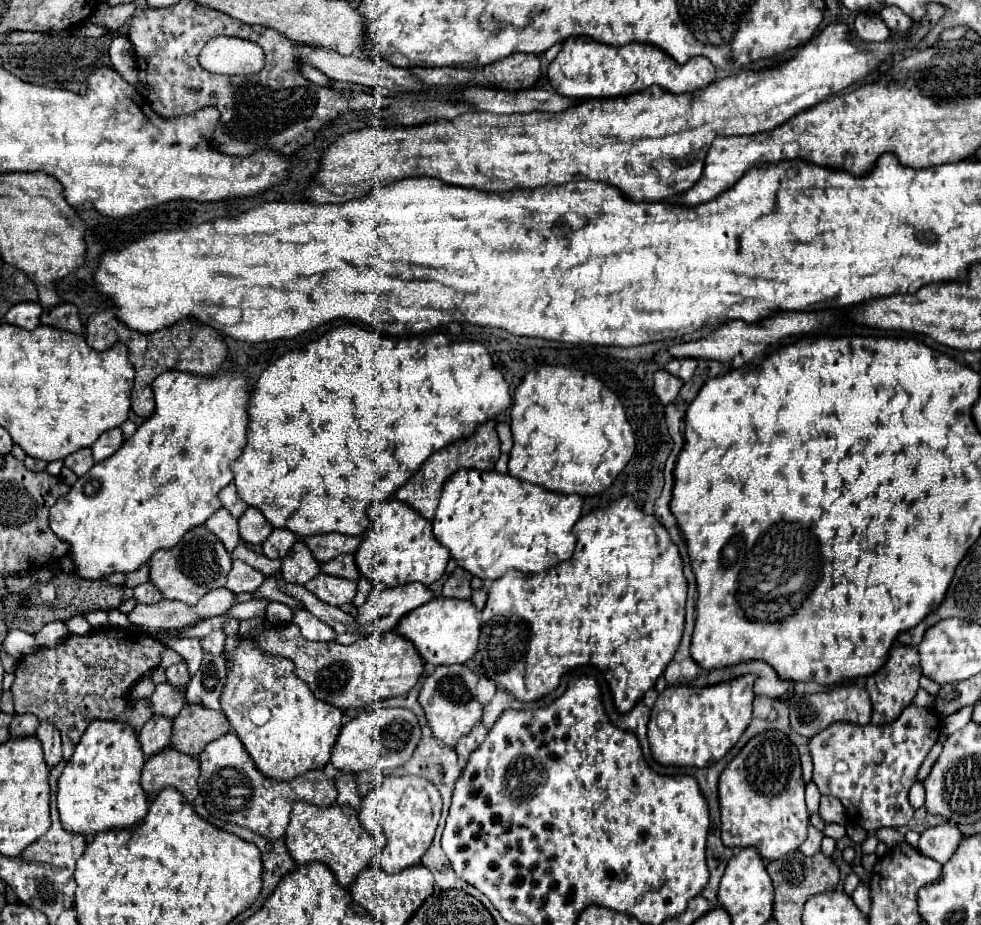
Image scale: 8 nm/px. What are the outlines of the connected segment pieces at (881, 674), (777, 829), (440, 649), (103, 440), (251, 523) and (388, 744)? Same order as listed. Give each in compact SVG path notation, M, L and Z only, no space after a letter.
M906 645L892 647L886 665L878 673L874 673L866 679L866 689L870 693L872 709L874 709L872 711L872 723L874 725L886 725L886 723L898 719L898 715L912 703L912 699L918 691L920 677L922 677L922 671L920 671L918 649L916 647L906 647Z
M766 731L746 743L746 747L726 765L718 783L720 803L720 833L726 847L756 847L764 861L780 859L782 855L796 851L806 839L808 811L804 803L804 781L800 773L800 755L796 745L782 731Z
M438 597L404 615L394 627L394 631L406 637L416 647L424 663L454 665L454 663L466 663L468 659L474 657L480 637L480 621L472 601Z
M118 427L102 433L102 435L94 441L94 445L92 445L94 459L96 459L96 461L108 459L110 455L114 455L114 453L120 449L122 441L124 441L124 437L122 437L122 431L120 431Z
M248 507L246 513L238 519L238 525L240 525L240 537L250 545L262 545L266 537L272 533L272 525L256 507Z
M408 709L366 711L342 727L342 733L338 735L338 741L332 749L330 763L340 771L360 773L360 771L372 769L376 765L376 761L394 747L398 751L406 751L406 755L402 755L402 759L410 759L418 741L420 741L420 727L418 727L418 719L412 711L408 711Z

